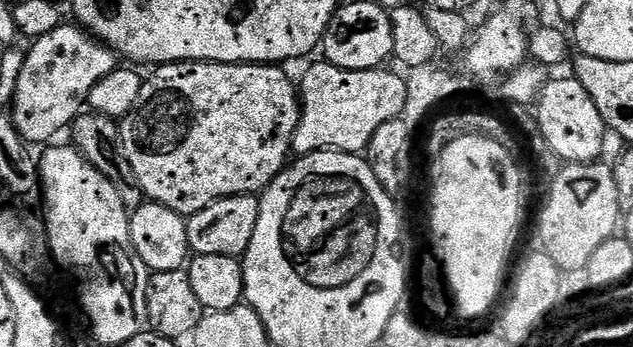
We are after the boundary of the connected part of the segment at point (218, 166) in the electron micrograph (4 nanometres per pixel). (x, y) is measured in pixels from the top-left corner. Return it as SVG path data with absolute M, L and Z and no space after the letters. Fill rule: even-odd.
M168 62L165 66L157 67L153 71L154 75L143 81L140 96L132 112L128 112L120 122L124 156L134 173L134 181L142 189L143 195L149 201L159 202L161 206L172 208L183 216L200 212L218 201L219 198L231 198L237 194L261 195L273 178L286 169L288 159L292 154L294 133L302 119L299 87L295 79L293 82L282 70L285 69L278 64L235 64L232 62Z

